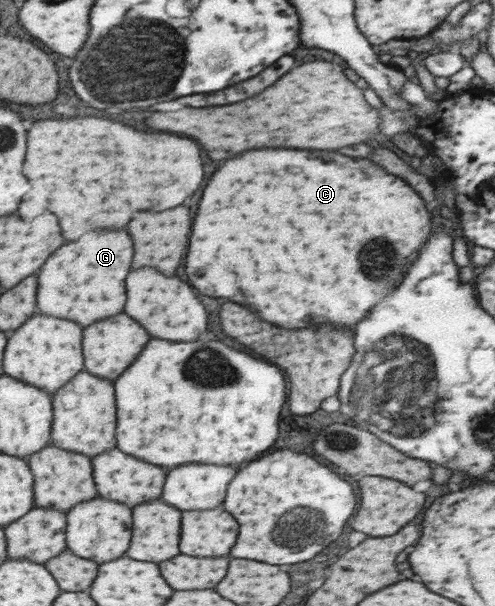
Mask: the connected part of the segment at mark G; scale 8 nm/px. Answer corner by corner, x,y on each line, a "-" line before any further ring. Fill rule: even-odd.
88,231
78,241
68,243
62,251
50,255
50,263
42,267
42,287
38,287
38,309
58,319
74,319
88,327
100,319
118,315
126,303
124,281
132,267
132,239
122,231
-
86,271
86,273
68,273

